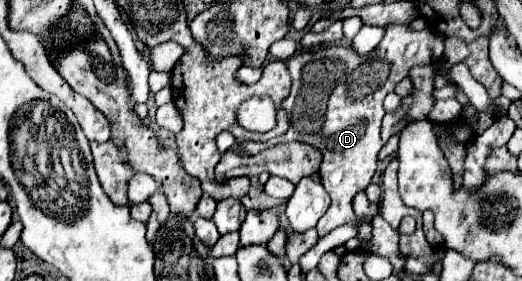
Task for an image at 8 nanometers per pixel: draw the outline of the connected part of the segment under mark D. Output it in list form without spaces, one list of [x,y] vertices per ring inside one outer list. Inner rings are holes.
[[[389,23],[385,27],[385,35],[381,39],[381,43],[367,55],[357,55],[357,51],[353,47],[333,47],[333,59],[325,59],[325,61],[317,61],[319,65],[305,65],[303,69],[289,69],[291,77],[293,77],[293,89],[291,95],[281,103],[281,107],[289,113],[289,131],[283,137],[275,137],[267,143],[243,143],[243,149],[249,155],[255,155],[259,151],[263,151],[265,147],[283,143],[283,141],[301,141],[307,145],[313,145],[321,151],[323,161],[319,167],[319,175],[321,175],[321,185],[325,187],[325,191],[331,197],[331,207],[327,209],[327,213],[319,219],[317,223],[317,233],[319,237],[327,235],[331,229],[351,223],[357,219],[357,215],[353,213],[353,197],[367,189],[367,185],[371,183],[375,169],[377,169],[377,155],[383,147],[379,131],[381,131],[381,121],[385,115],[383,109],[383,99],[395,89],[395,85],[405,79],[409,75],[409,69],[413,65],[433,65],[435,57],[443,55],[443,35],[433,31],[433,29],[423,29],[423,31],[409,31],[409,25],[395,25]]]

